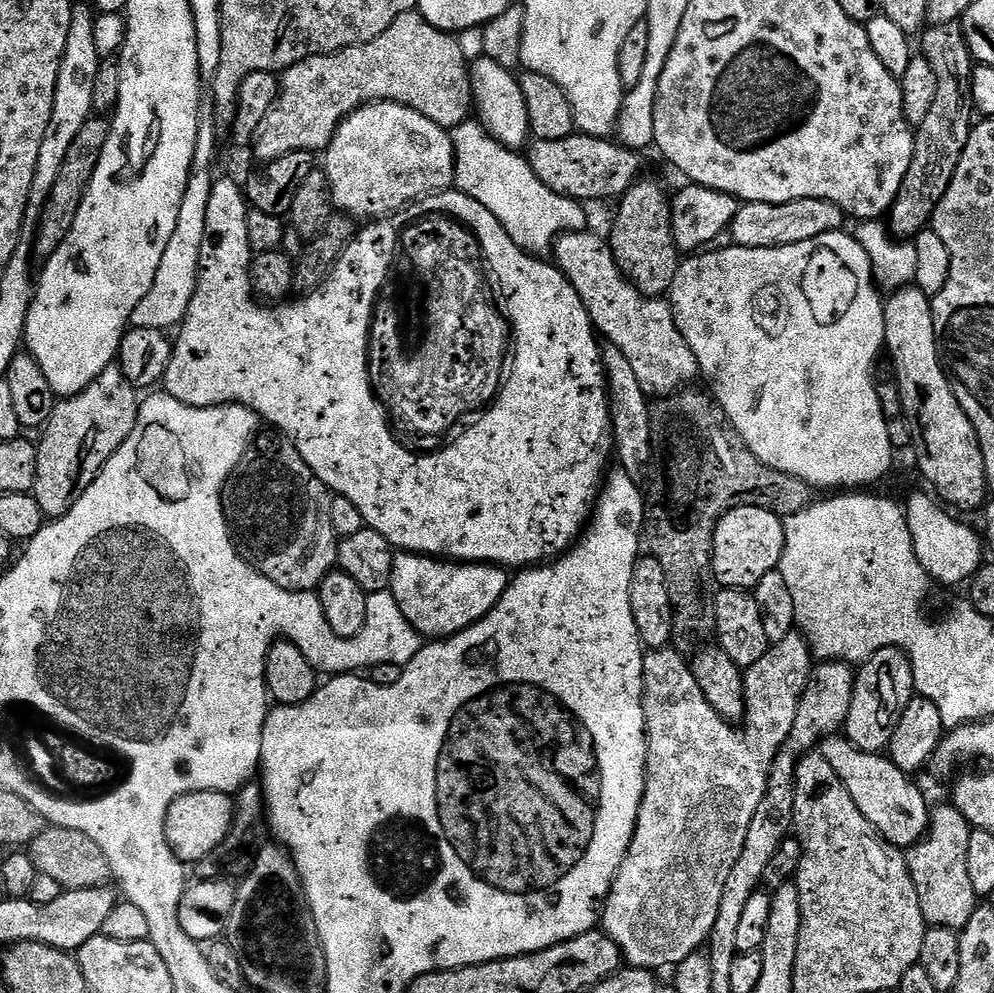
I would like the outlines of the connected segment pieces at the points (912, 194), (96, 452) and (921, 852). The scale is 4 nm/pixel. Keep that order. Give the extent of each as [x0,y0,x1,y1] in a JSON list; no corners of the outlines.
[[886,23,974,238],[34,363,141,521],[907,802,978,930]]

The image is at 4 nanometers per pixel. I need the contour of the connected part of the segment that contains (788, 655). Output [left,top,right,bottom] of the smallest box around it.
[602,630,814,970]

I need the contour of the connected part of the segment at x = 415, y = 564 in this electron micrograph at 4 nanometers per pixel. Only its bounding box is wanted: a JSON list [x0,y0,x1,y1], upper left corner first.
[391,552,509,638]

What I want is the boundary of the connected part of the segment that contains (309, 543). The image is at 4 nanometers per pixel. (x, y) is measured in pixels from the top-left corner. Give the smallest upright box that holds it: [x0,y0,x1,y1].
[222,430,338,592]

